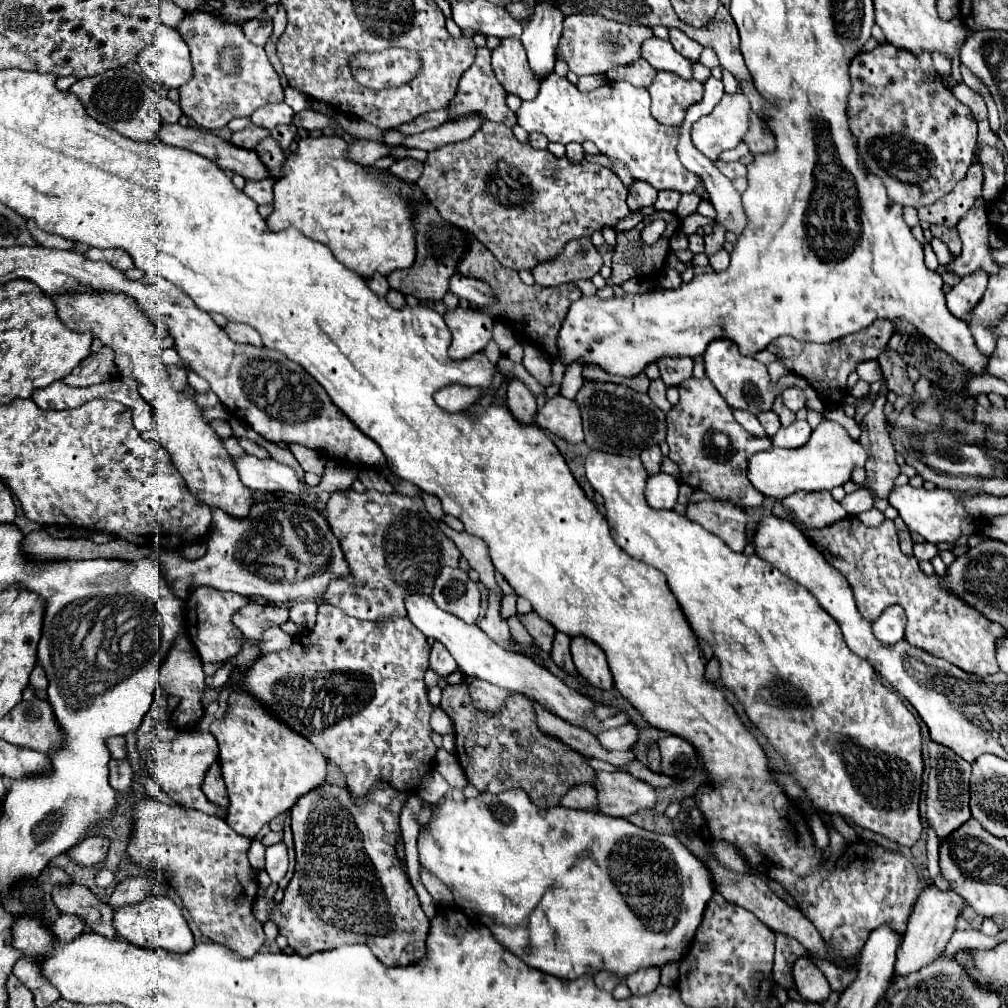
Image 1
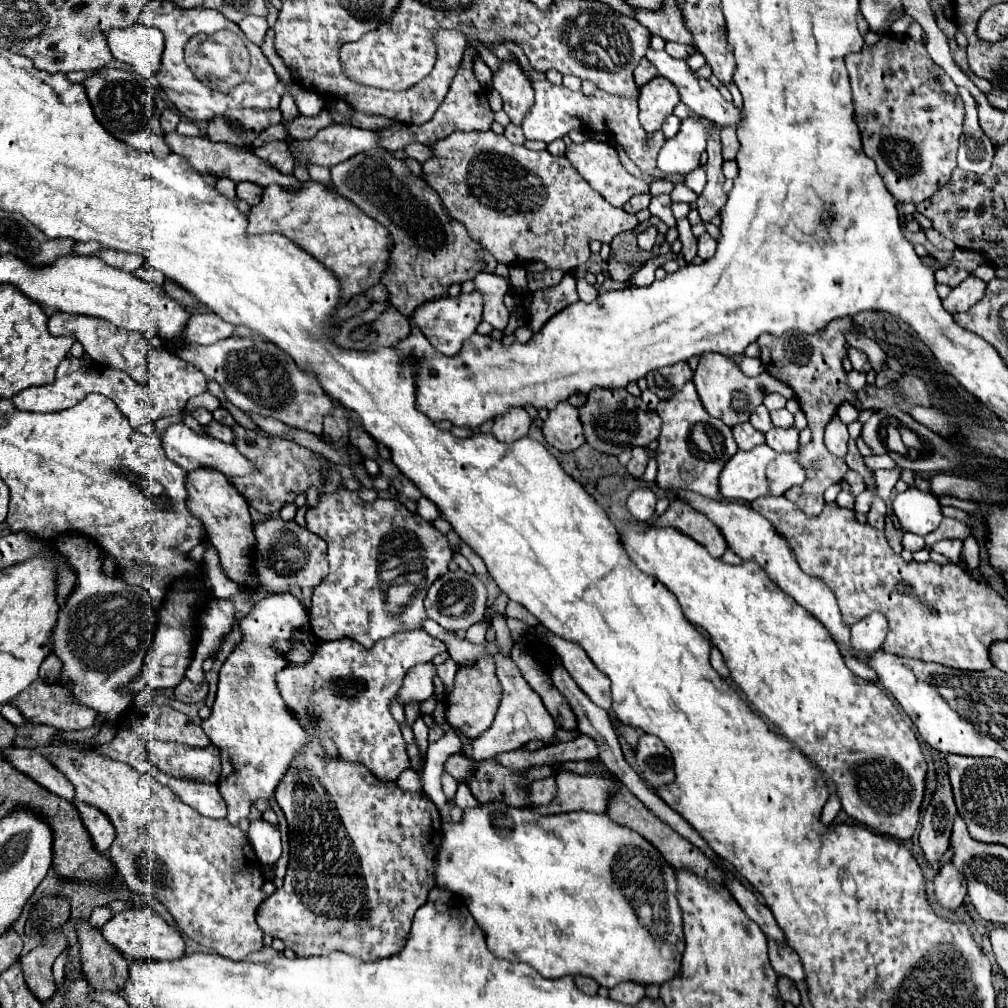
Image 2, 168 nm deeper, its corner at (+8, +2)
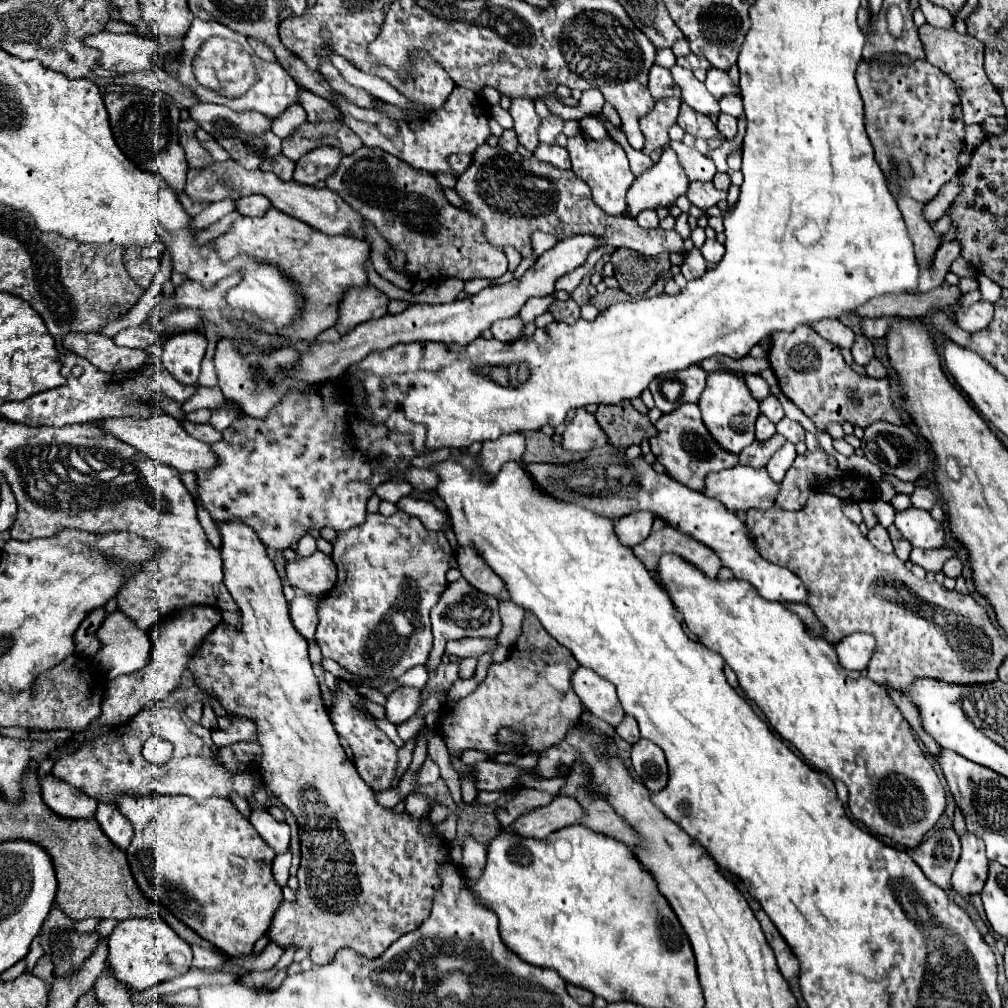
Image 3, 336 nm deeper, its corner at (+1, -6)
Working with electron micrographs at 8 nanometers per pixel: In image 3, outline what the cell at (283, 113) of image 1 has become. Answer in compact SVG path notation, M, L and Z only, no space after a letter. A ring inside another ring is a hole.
M195 104L193 108L189 108L191 118L199 124L199 128L203 128L205 132L209 132L223 148L225 152L237 160L239 164L243 164L247 170L255 170L259 168L259 164L267 158L267 156L277 156L281 152L281 138L277 138L271 130L271 118L263 116L261 112L233 112L227 106L217 106L217 104Z

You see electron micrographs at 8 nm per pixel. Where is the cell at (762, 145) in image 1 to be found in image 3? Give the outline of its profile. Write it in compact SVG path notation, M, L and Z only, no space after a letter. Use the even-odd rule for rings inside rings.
M673 66L671 68L673 80L675 84L681 88L681 100L685 104L689 104L693 110L701 112L701 114L719 114L719 100L705 88L703 82L699 82L691 70L681 68L681 66Z

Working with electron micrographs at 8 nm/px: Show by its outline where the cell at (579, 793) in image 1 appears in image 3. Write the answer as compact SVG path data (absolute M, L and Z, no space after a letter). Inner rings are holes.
M521 788L521 790L515 794L515 798L513 798L505 808L501 808L501 810L497 812L497 818L499 818L499 822L501 822L503 826L509 826L509 824L513 824L519 816L523 816L523 814L527 814L527 812L539 808L539 806L545 806L545 804L549 804L551 800L553 800L553 796L547 794L547 792L533 790L533 788Z

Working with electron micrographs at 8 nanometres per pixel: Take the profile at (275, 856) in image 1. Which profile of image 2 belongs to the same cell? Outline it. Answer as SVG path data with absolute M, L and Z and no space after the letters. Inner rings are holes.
M254 820L248 828L248 838L262 864L274 864L280 858L280 832L266 820Z

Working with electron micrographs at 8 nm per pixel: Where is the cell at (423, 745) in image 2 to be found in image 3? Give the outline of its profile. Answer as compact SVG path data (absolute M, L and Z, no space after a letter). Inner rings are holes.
M413 792L407 796L405 810L415 818L425 818L429 812L429 804L431 804L431 800L427 796L423 796L421 792Z

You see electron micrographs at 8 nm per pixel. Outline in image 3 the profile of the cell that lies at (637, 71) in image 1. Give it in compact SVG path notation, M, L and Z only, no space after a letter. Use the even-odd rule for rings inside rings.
M653 66L649 70L649 92L655 100L667 98L667 96L679 98L679 88L675 88L671 72L667 68L661 68L661 66Z

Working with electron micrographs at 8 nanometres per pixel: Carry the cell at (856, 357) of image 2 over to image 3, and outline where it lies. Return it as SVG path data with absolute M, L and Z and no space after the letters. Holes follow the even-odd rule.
M859 336L859 340L855 342L855 348L853 348L851 352L853 352L853 360L855 360L857 364L861 364L861 366L867 366L867 364L875 358L875 354L873 354L873 344L871 344L871 340L865 338L865 336Z

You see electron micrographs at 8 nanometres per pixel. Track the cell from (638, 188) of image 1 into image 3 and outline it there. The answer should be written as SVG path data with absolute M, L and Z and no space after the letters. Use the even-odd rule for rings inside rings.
M643 210L637 214L637 224L643 228L657 228L659 226L659 218L655 214L655 210Z

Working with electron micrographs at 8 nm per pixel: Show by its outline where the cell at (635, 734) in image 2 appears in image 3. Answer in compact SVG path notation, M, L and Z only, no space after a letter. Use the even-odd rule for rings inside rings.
M625 716L625 720L623 720L615 730L617 730L617 734L619 734L623 740L627 740L629 744L635 744L635 742L641 738L639 726L637 726L637 722L635 722L631 716Z

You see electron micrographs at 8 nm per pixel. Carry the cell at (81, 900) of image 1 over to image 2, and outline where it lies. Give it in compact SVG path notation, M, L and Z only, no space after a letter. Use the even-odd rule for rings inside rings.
M88 922L78 924L78 940L82 968L88 972L90 986L100 992L106 990L116 994L116 984L124 984L124 980L128 980L128 960Z

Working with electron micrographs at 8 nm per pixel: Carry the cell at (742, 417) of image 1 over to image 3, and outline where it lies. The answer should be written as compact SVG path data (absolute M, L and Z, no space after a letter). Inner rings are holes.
M775 434L773 438L765 440L765 442L759 442L755 440L753 444L749 444L747 448L741 450L739 454L739 464L743 466L751 466L751 468L761 468L769 462L769 458L785 444L785 438Z

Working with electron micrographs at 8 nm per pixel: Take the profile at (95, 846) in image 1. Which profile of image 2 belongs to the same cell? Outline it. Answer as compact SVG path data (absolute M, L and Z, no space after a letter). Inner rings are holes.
M76 804L82 822L86 826L86 830L92 836L92 842L96 844L98 852L106 852L116 836L116 830L112 828L112 822L108 820L108 816L104 816L104 812L100 812L98 808L90 806L90 804Z

